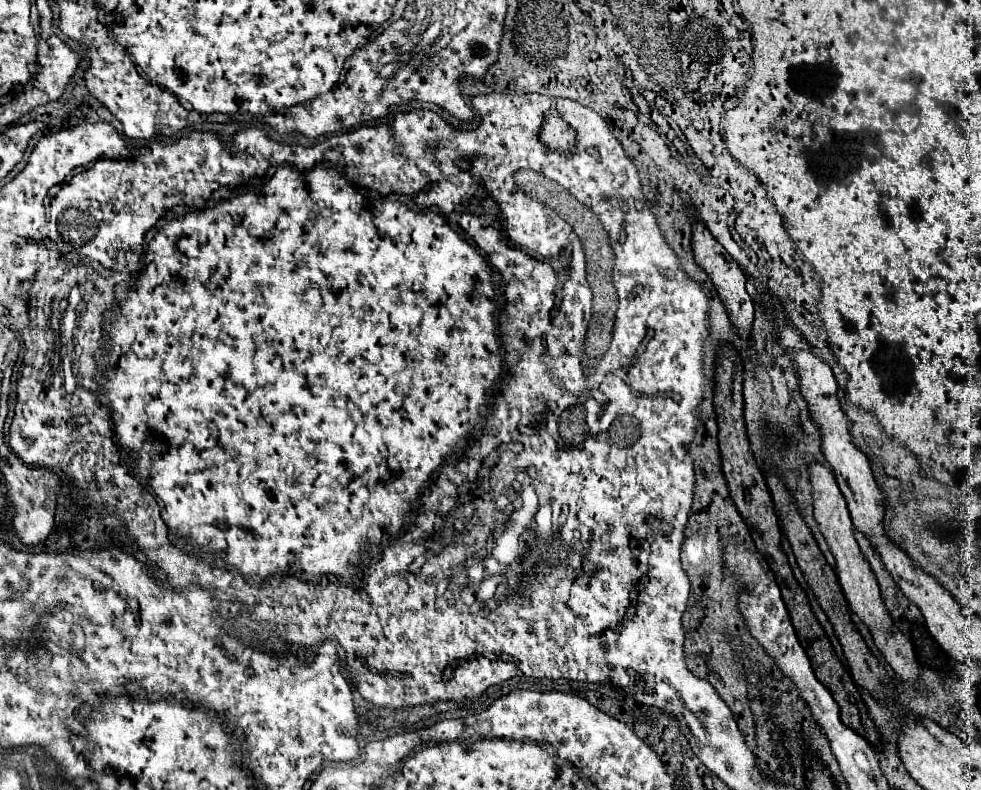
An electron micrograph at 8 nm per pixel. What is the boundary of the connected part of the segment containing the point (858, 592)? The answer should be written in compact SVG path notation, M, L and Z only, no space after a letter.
M811 464L811 484L813 484L813 498L815 498L815 520L819 524L821 534L825 536L835 560L837 560L837 578L839 584L845 592L845 598L851 606L851 610L865 622L865 626L869 628L875 646L881 650L881 654L885 656L885 660L889 662L889 666L895 670L895 674L905 680L905 682L915 682L919 678L919 664L915 660L913 654L913 646L911 640L899 632L899 628L893 624L891 614L887 612L881 596L879 596L879 586L877 580L867 564L867 560L863 558L859 544L853 536L853 524L851 524L851 516L845 504L845 498L831 474L829 468L821 466L821 464Z

